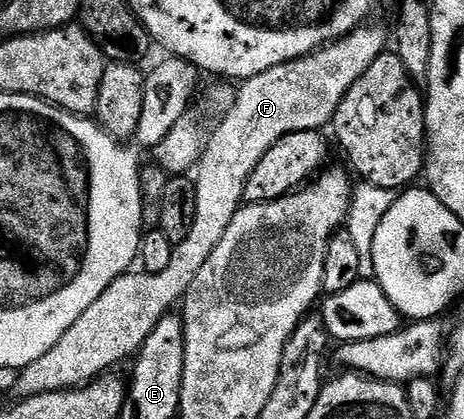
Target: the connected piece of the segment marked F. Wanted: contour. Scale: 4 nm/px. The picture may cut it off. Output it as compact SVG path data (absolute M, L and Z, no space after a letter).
M362 24L337 41L326 42L313 54L296 58L287 64L273 66L267 72L254 78L246 78L240 83L241 90L239 86L233 105L222 113L225 115L222 116L221 123L214 130L212 127L205 144L205 151L201 153L201 160L195 167L197 183L195 224L191 224L191 232L187 234L187 240L174 245L171 268L166 268L158 274L126 272L118 276L105 289L103 296L99 296L99 300L95 300L95 304L91 304L91 308L87 308L87 312L83 312L83 316L79 316L79 320L75 320L71 328L67 328L59 344L55 344L55 348L51 348L47 356L39 356L35 364L27 364L20 370L16 375L18 399L30 398L36 394L50 394L56 390L71 390L86 385L93 379L101 377L102 374L112 371L116 367L113 366L116 362L121 362L124 358L132 359L136 355L141 345L147 340L147 336L151 336L151 328L155 328L155 324L159 324L159 320L163 320L163 316L176 307L173 306L176 302L178 305L184 299L195 276L199 276L199 268L203 268L203 264L211 260L211 252L215 252L219 240L223 240L223 232L231 228L231 220L235 220L238 210L245 202L247 180L251 180L251 172L255 172L255 164L259 164L259 160L267 156L272 146L279 140L283 140L283 136L304 130L320 131L328 127L333 121L343 96L347 96L355 80L359 80L359 76L363 76L363 72L367 72L367 68L371 68L371 64L375 64L375 60L379 60L379 56L386 53L384 32L377 26L369 25Z

